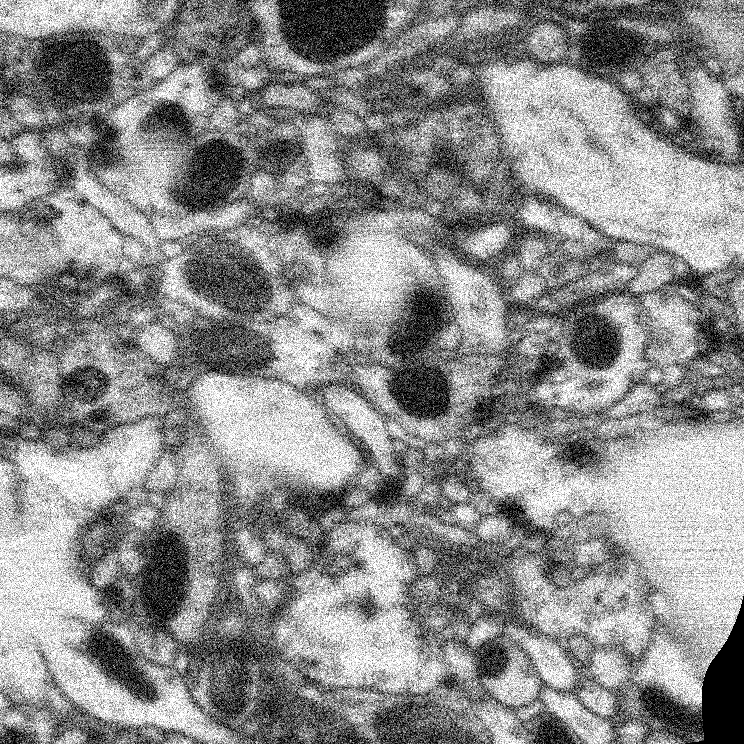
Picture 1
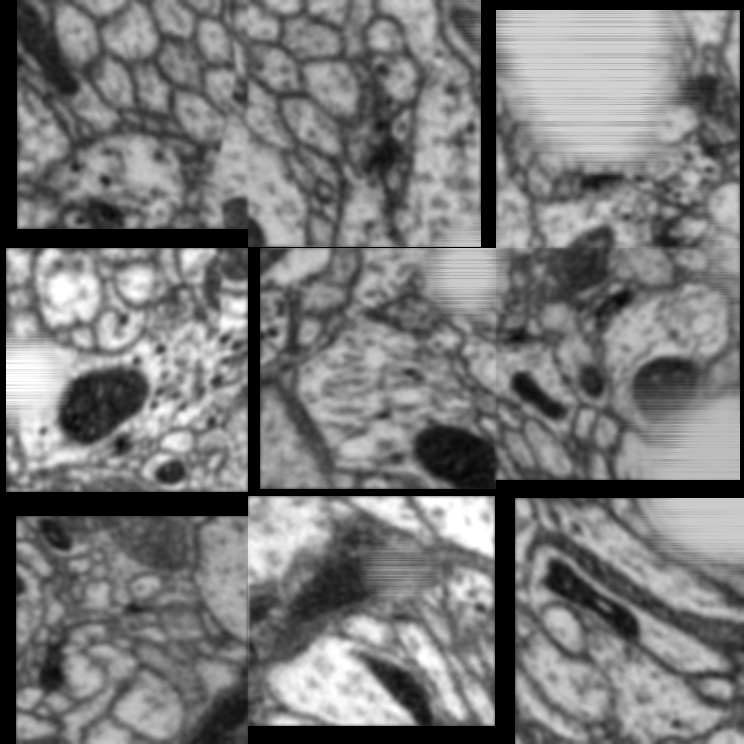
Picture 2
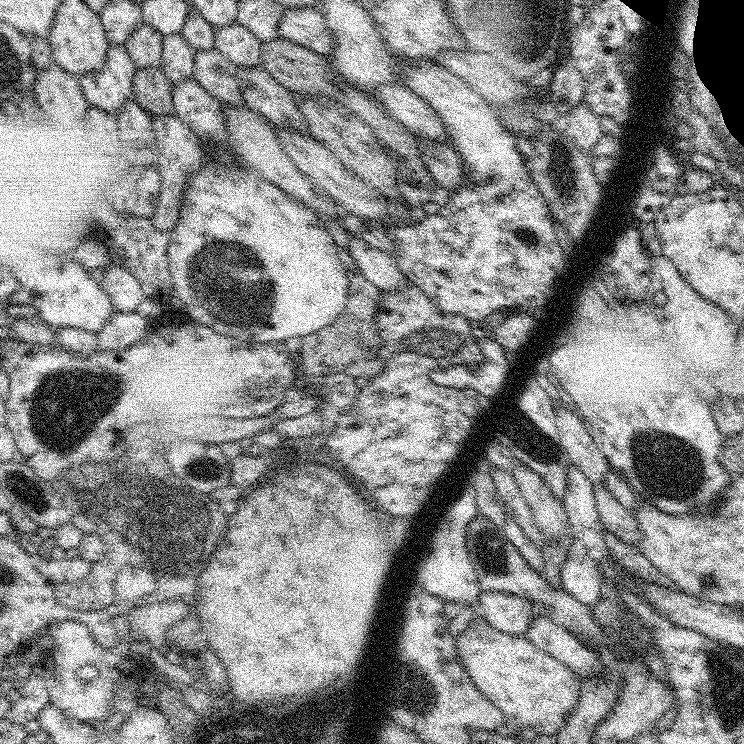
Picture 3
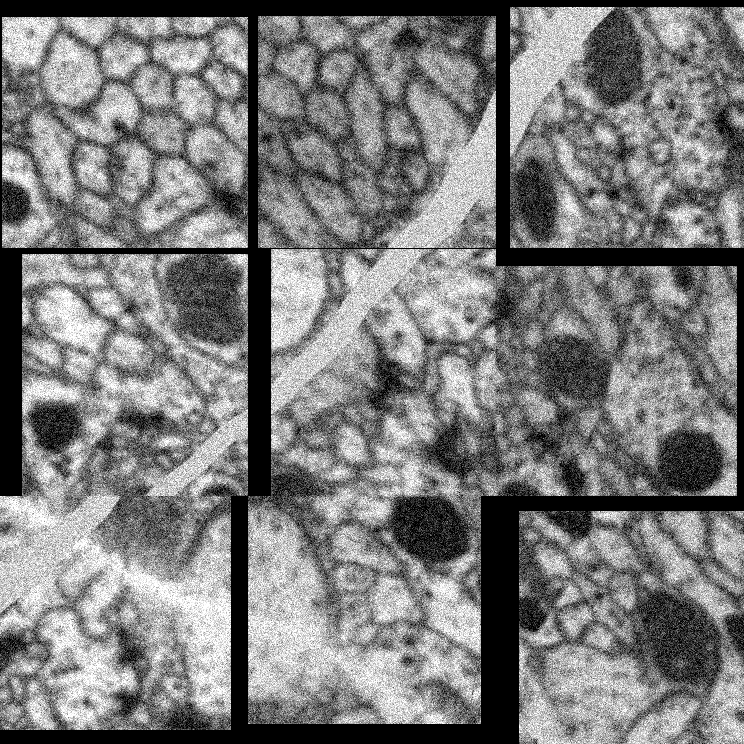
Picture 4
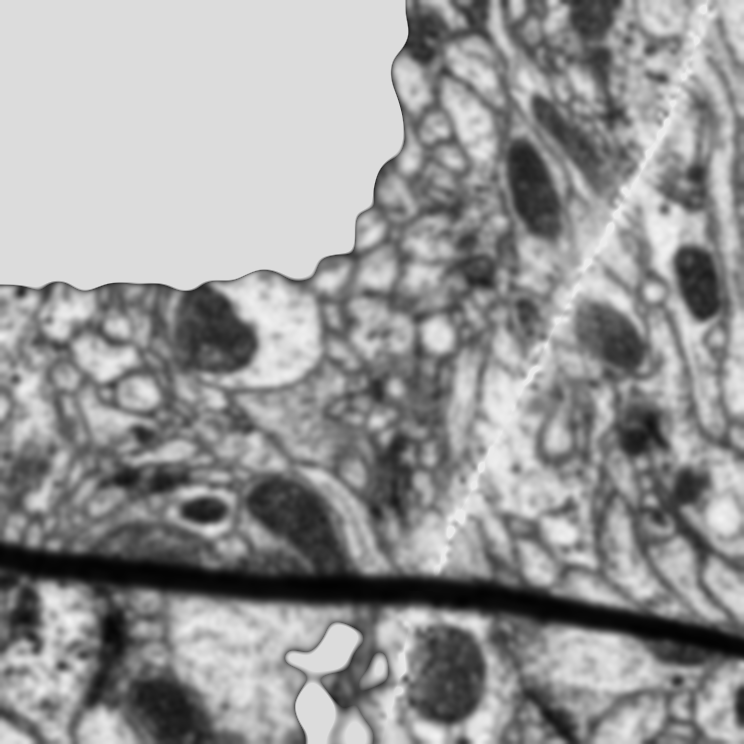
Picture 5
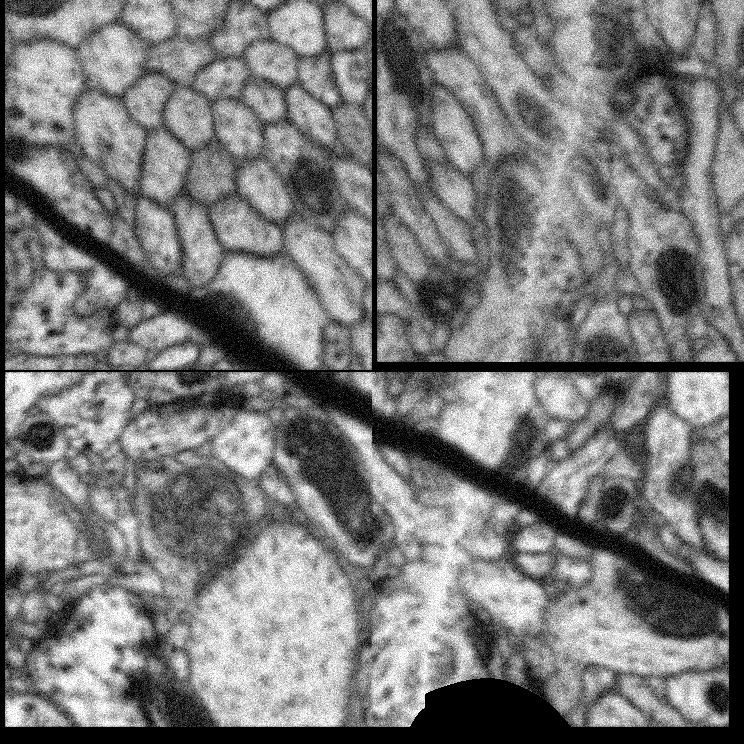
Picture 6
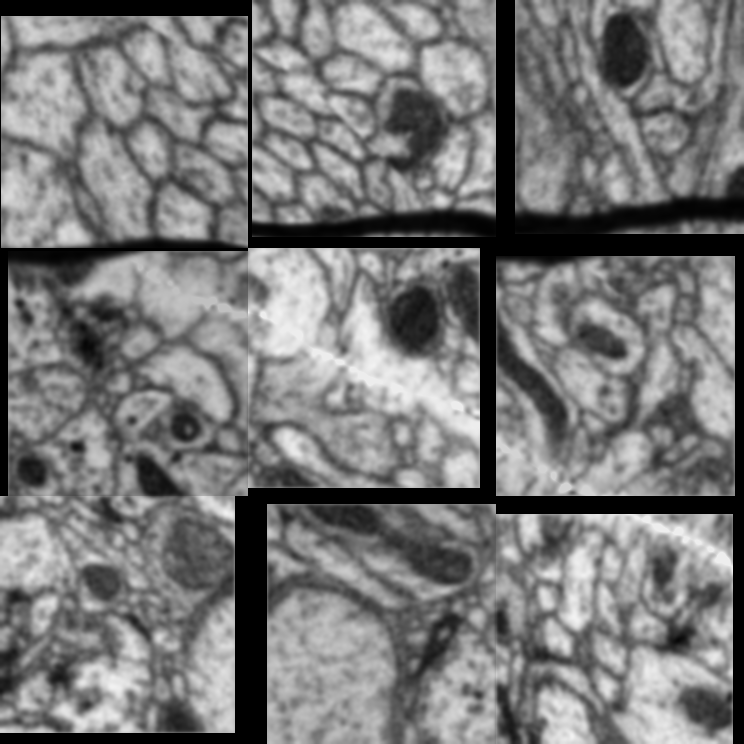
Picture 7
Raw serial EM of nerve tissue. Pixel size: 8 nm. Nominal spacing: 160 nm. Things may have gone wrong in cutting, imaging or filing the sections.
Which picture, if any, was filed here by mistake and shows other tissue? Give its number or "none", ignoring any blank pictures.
1

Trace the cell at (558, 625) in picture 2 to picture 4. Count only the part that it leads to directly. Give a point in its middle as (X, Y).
(576, 618)

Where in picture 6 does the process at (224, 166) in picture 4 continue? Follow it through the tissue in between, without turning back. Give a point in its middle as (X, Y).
(257, 181)

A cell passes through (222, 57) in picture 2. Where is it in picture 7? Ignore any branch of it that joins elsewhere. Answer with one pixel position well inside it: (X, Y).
(259, 166)

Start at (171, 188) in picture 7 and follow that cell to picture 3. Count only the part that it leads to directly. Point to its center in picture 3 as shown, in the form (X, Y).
(110, 90)

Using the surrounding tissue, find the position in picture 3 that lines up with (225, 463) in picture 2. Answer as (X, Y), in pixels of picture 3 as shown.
(265, 455)

